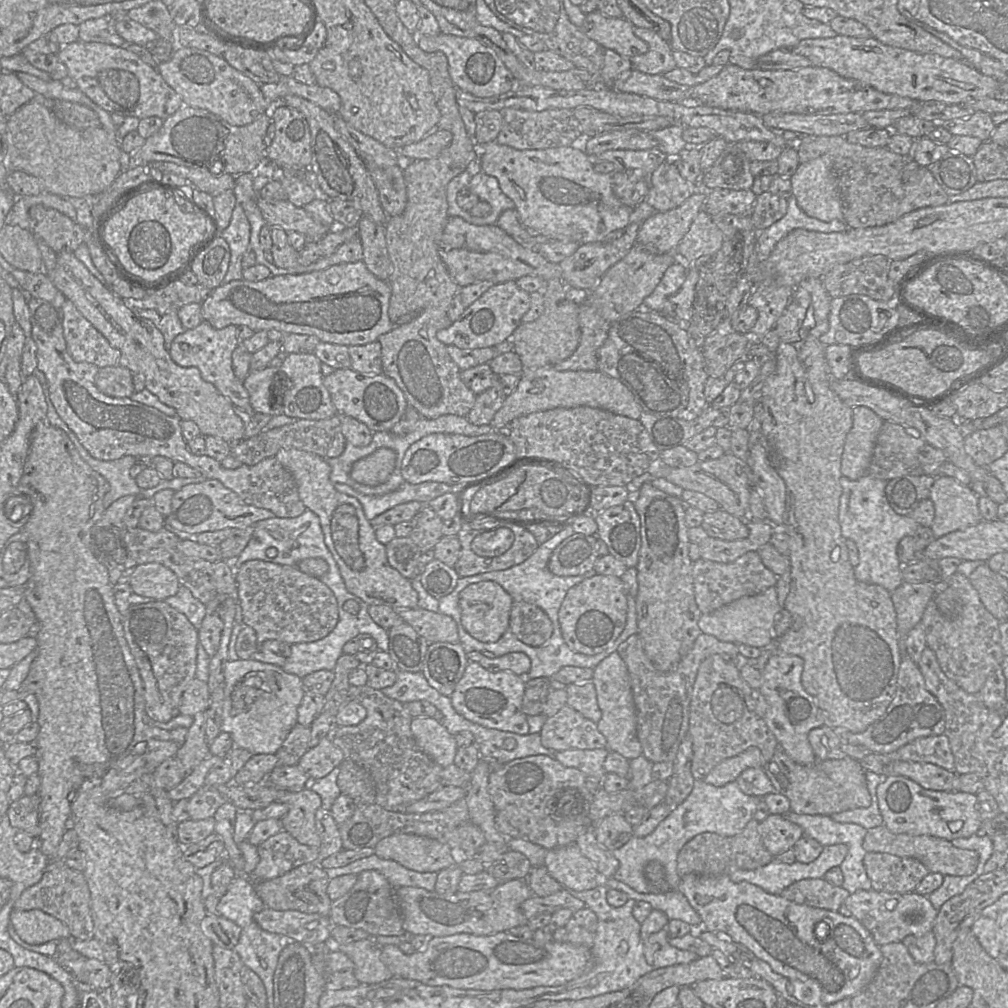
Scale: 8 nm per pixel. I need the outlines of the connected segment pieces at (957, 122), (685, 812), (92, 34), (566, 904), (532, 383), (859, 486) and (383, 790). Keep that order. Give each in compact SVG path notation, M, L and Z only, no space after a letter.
M976 111L966 118L957 118L944 122L934 122L935 125L941 125L953 136L971 136L989 141L996 126L993 123L992 115Z
M695 780L689 796L657 826L648 836L633 837L621 848L612 851L619 861L619 868L613 878L621 881L639 893L659 894L644 877L645 865L652 861L659 861L665 868L666 878L670 890L677 890L681 877L677 873L677 857L682 847L695 836L710 832L723 837L732 837L743 831L748 822L753 819L758 803L763 798L743 793L736 781L722 787L716 787Z
M107 14L89 19L79 25L79 39L84 42L99 42L117 47L126 47L126 41L117 33L115 24L122 15Z
M562 888L557 893L545 897L533 894L521 905L521 910L528 920L539 914L553 914L562 908L575 912L586 908L586 904Z
M553 366L524 369L517 388L506 396L502 407L490 422L499 428L515 418L554 408L589 406L607 410L617 415L640 419L643 412L632 392L618 379L599 371L558 371Z
M865 475L857 480L840 477L842 494L838 519L845 539L852 540L858 549L859 563L854 568L857 580L877 584L890 593L903 582L902 567L897 546L905 536L913 536L919 524L911 516L897 514L889 505L885 495L887 481Z
M351 685L349 696L350 700L356 700L365 707L365 719L353 726L334 725L327 738L342 750L345 759L351 759L369 771L376 787L375 803L388 811L406 812L407 805L443 786L443 767L417 745L411 731L413 717L403 703L367 685Z

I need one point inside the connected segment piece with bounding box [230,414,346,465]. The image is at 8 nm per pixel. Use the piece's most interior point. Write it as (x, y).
(324, 437)

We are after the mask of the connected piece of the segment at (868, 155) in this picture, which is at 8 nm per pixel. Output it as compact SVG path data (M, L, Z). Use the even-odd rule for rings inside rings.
M805 136L796 143L800 164L823 155L830 156L832 170L838 179L843 221L849 228L866 228L891 223L904 214L919 208L947 203L948 195L938 184L928 167L919 165L910 155L899 155L885 147L865 147L847 141L844 136Z

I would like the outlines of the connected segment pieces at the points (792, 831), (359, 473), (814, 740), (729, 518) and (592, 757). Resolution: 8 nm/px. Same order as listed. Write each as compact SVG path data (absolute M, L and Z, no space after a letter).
M770 814L759 823L758 830L764 847L774 858L792 849L804 835L799 825L778 814Z
M379 448L354 462L350 476L355 481L375 486L384 483L395 469L396 454L389 448Z
M829 724L812 729L808 733L808 741L817 761L838 760L849 757L841 749L842 740L839 731Z
M722 509L704 513L701 527L708 537L724 541L742 540L749 535L745 519L739 519Z
M607 748L592 750L571 749L556 752L553 758L562 765L576 768L597 783L601 783L606 774L603 764L608 753Z

